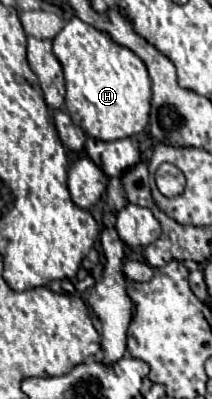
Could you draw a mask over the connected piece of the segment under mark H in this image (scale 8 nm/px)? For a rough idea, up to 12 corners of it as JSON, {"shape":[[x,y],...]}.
{"shape":[[73,16],[53,38],[65,110],[97,140],[141,134],[151,80]]}

